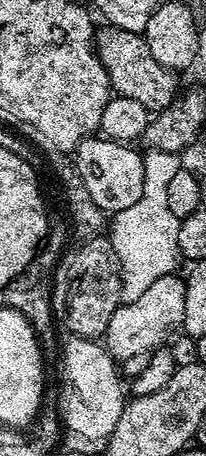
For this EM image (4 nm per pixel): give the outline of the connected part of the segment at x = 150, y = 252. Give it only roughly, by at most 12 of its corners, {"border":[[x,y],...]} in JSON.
{"border":[[144,154],[143,195],[112,214],[121,300],[178,267],[167,187],[178,154]]}

